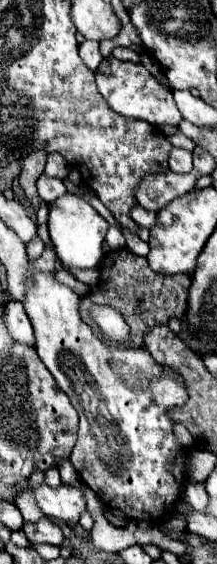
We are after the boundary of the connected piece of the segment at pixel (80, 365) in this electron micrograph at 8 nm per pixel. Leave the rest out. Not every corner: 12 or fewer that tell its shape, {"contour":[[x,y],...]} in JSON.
{"contour":[[28,257],[36,353],[80,415],[70,461],[106,507],[158,523],[184,481],[158,379],[138,391]]}

